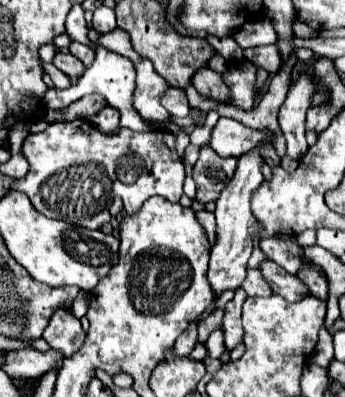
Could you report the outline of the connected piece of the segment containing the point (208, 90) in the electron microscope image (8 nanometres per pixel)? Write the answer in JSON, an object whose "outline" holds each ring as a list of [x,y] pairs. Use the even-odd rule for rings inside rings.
{"outline":[[[199,69],[195,73],[195,79],[193,79],[193,87],[207,99],[211,101],[217,101],[217,103],[231,103],[231,93],[229,93],[229,87],[225,85],[221,73],[215,73],[211,69]]]}

